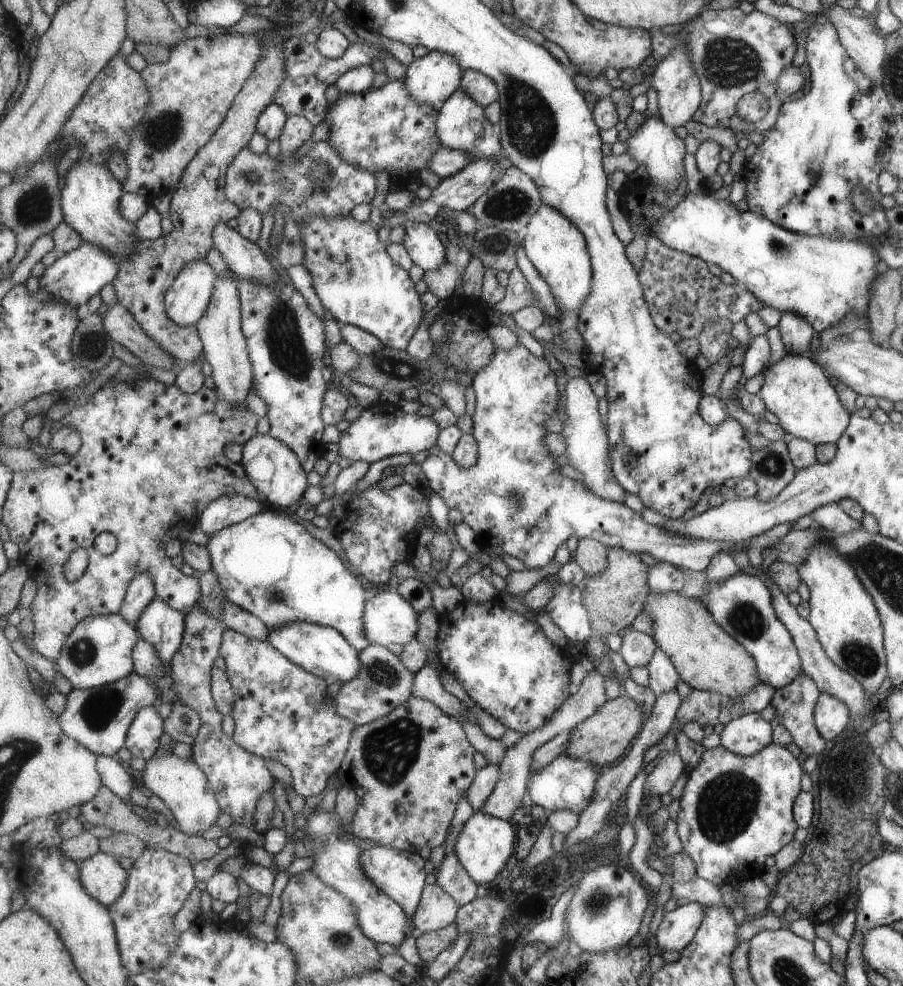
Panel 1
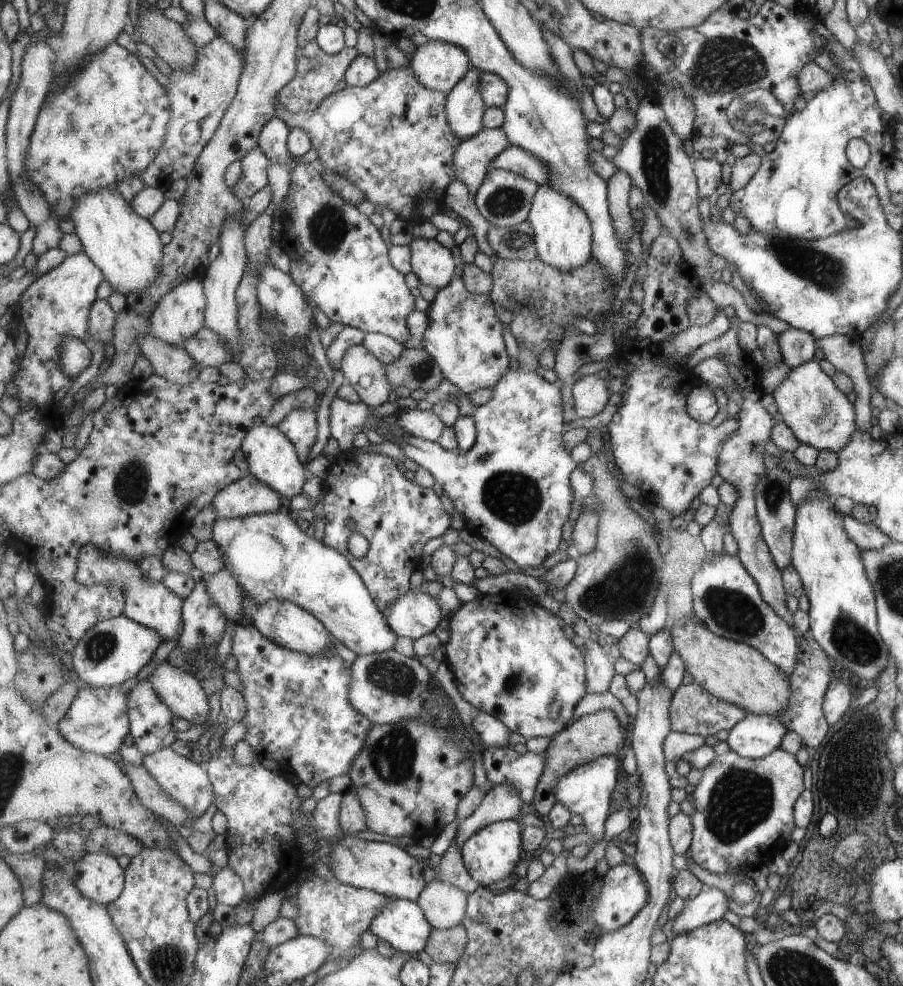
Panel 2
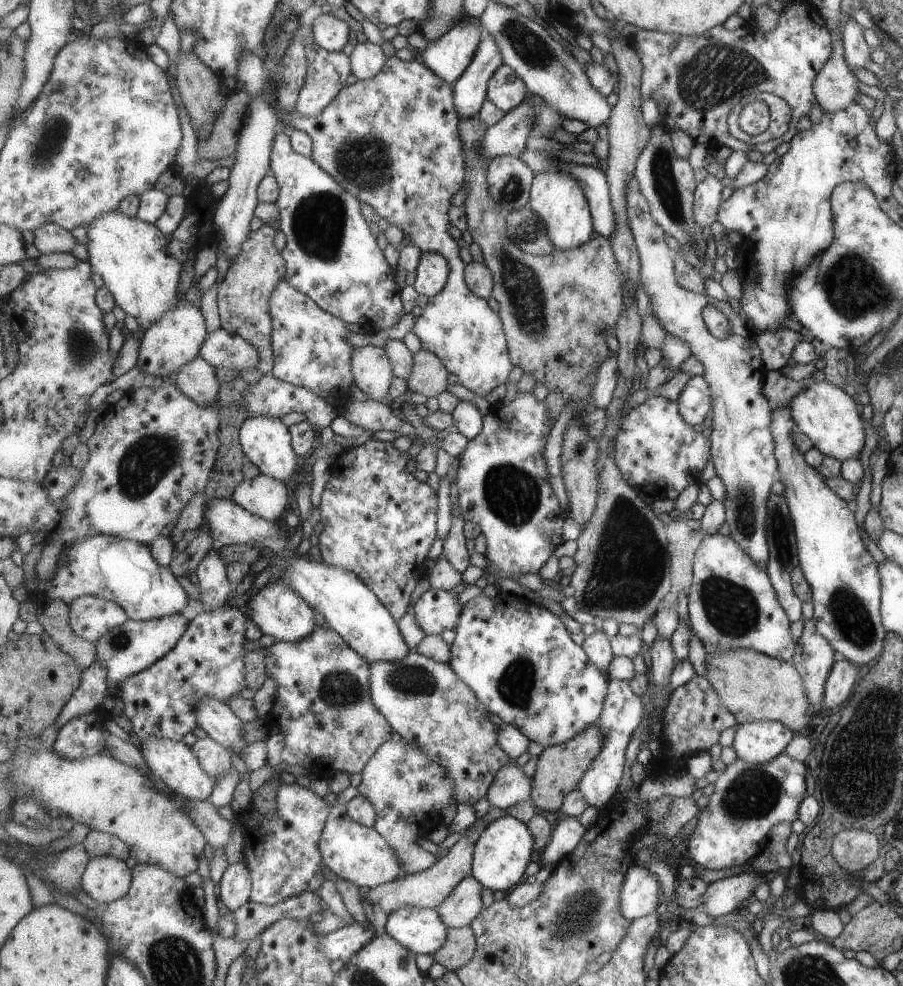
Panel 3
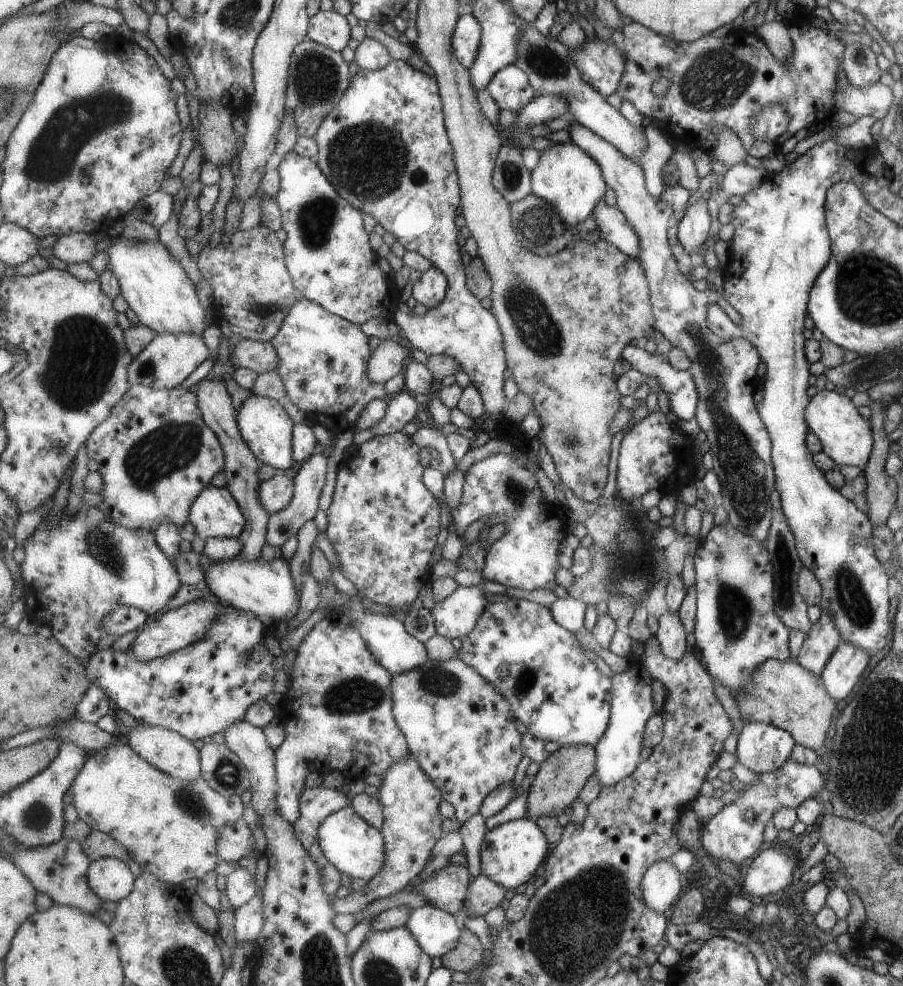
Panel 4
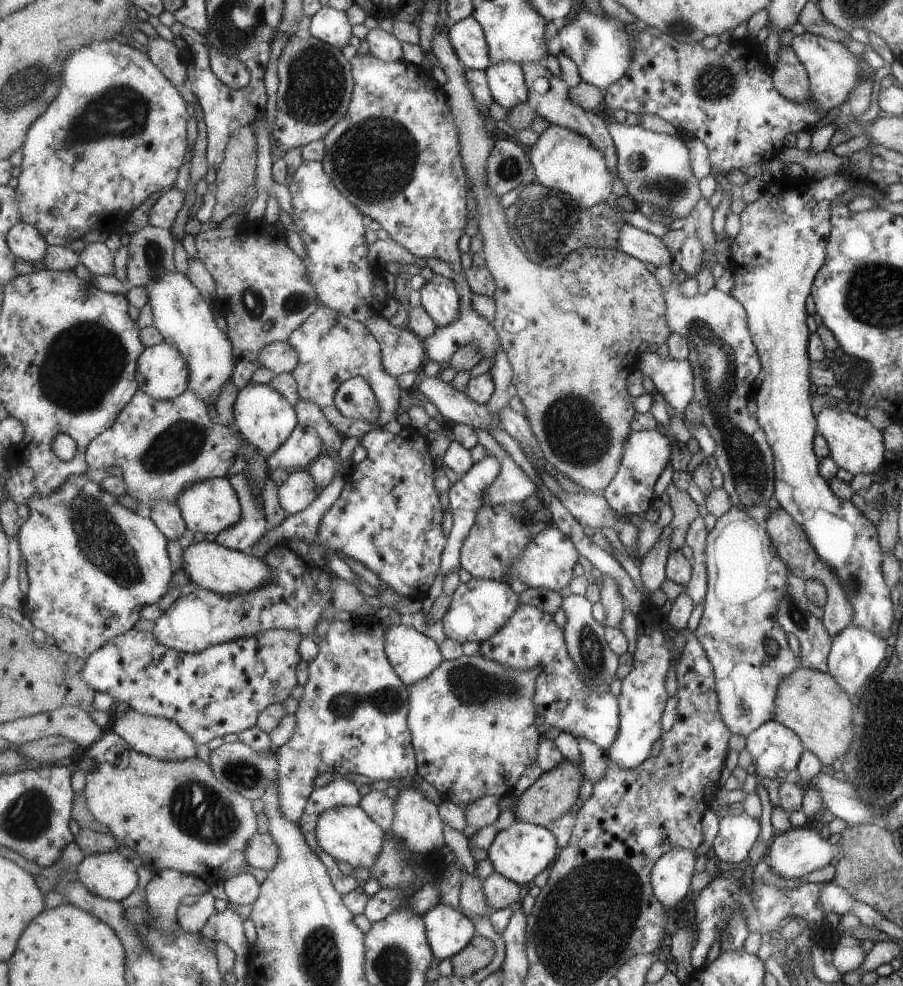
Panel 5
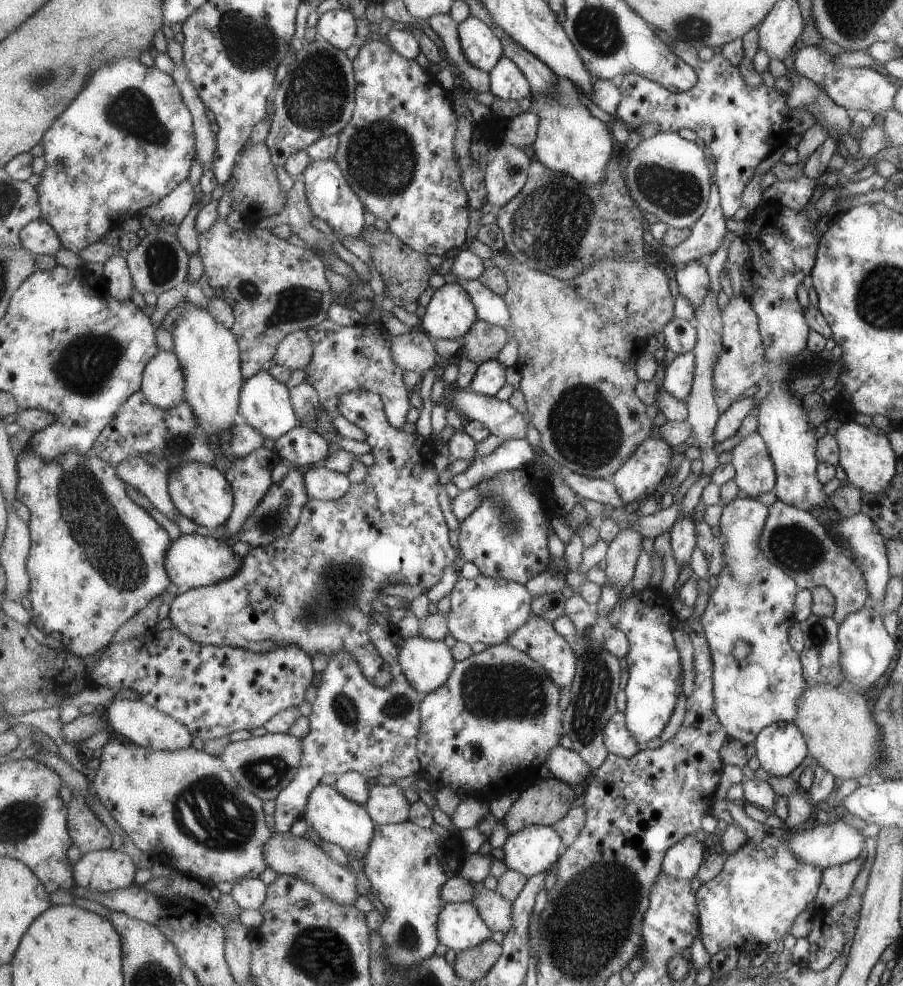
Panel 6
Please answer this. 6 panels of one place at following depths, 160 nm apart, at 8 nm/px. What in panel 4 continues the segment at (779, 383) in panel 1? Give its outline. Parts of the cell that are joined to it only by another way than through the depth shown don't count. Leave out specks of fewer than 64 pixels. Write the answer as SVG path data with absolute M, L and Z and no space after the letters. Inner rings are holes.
M826 388L824 390L813 390L811 401L806 405L806 425L809 426L809 433L815 434L822 448L821 451L827 454L834 464L839 466L855 466L860 470L865 468L865 462L870 459L871 438L870 424L863 420L851 400L847 396L839 396L837 389Z

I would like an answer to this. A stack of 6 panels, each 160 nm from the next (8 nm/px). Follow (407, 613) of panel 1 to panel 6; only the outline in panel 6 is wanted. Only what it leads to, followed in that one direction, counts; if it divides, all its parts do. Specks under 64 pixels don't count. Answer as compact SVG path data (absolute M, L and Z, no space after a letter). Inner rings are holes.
M479 574L474 579L459 579L451 594L451 611L448 615L450 632L457 641L475 644L482 642L487 647L507 643L534 615L534 597L525 584Z

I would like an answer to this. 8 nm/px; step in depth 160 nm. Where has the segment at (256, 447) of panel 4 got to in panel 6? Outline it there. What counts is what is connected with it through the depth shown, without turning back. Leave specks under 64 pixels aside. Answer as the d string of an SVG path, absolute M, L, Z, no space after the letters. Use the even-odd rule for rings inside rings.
M268 371L258 372L246 380L242 388L240 402L240 414L243 422L249 423L253 428L260 430L265 438L279 440L287 432L299 426L300 420L297 416L290 388L279 380L275 380Z

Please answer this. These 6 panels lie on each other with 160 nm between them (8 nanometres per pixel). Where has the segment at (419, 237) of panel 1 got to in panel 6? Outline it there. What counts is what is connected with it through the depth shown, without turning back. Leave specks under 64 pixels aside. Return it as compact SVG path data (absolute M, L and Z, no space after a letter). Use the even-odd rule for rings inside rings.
M450 279L446 285L443 285L439 290L434 291L434 294L426 307L426 312L421 318L421 328L431 335L435 340L452 339L463 342L463 338L467 336L471 327L479 320L478 308L475 306L467 289L459 284L454 279Z

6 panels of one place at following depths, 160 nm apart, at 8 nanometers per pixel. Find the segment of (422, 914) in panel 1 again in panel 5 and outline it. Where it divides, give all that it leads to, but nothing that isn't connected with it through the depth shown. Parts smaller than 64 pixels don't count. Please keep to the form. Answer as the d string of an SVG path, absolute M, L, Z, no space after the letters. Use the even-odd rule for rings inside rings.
M494 872L484 881L484 891L488 903L493 911L500 908L507 908L521 900L525 894L525 888L517 882L509 880L503 873Z

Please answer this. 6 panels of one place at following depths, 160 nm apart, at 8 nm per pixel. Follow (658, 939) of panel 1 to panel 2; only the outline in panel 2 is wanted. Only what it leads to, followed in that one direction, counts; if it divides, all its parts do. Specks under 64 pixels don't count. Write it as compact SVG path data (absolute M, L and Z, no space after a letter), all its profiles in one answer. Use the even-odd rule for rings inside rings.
M705 886L692 899L687 899L682 910L673 919L668 936L693 930L698 926L721 919L727 912L729 894L714 887Z

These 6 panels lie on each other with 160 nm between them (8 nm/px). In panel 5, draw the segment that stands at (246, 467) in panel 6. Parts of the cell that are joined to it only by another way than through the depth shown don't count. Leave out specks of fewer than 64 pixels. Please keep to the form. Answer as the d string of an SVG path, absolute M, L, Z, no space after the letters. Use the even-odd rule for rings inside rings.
M245 469L231 476L230 481L242 501L243 518L239 520L239 524L216 535L215 540L217 544L222 544L227 548L249 551L268 531L263 500L261 496L253 494L253 488L251 488L251 482L249 482Z

